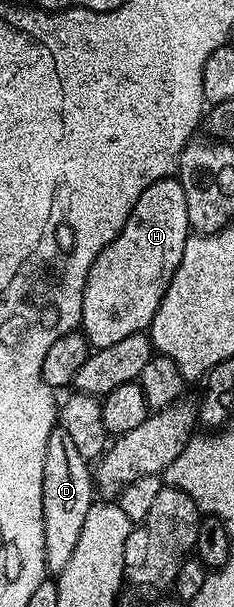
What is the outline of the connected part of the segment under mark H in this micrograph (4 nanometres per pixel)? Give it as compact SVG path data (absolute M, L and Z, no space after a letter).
M180 178L160 179L155 185L149 185L143 191L143 197L135 203L135 209L131 209L127 225L123 225L121 232L104 247L89 270L83 289L79 327L90 348L107 349L107 345L115 345L123 341L123 337L140 335L148 328L163 301L163 293L167 293L167 285L171 285L171 277L175 277L175 269L179 269L179 261L183 261L183 249L190 234L187 197L183 197Z

